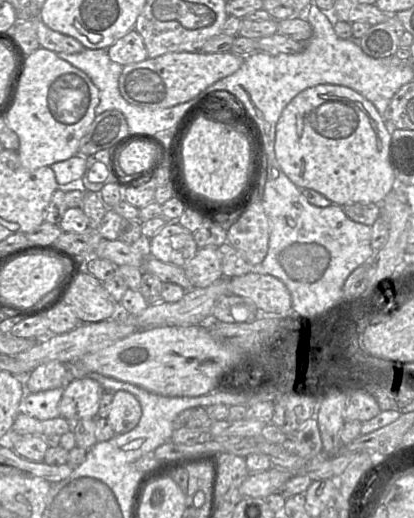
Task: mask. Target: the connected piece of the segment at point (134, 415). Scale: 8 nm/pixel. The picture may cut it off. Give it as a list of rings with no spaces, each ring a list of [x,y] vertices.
[[[124,390],[114,392],[107,420],[115,435],[124,434],[134,429],[141,416],[141,404],[133,394]]]

